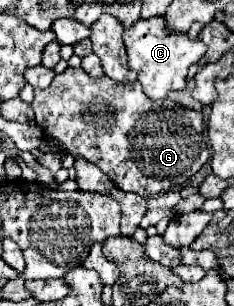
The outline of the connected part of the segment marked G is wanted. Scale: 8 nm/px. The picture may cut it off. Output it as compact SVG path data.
M66 68L66 72L56 74L50 88L34 90L34 94L32 108L36 112L36 124L44 134L56 136L68 154L84 156L88 162L96 164L124 192L154 198L188 182L210 158L204 114L184 108L170 98L150 100L138 82L120 84L108 76L90 78L82 68Z

